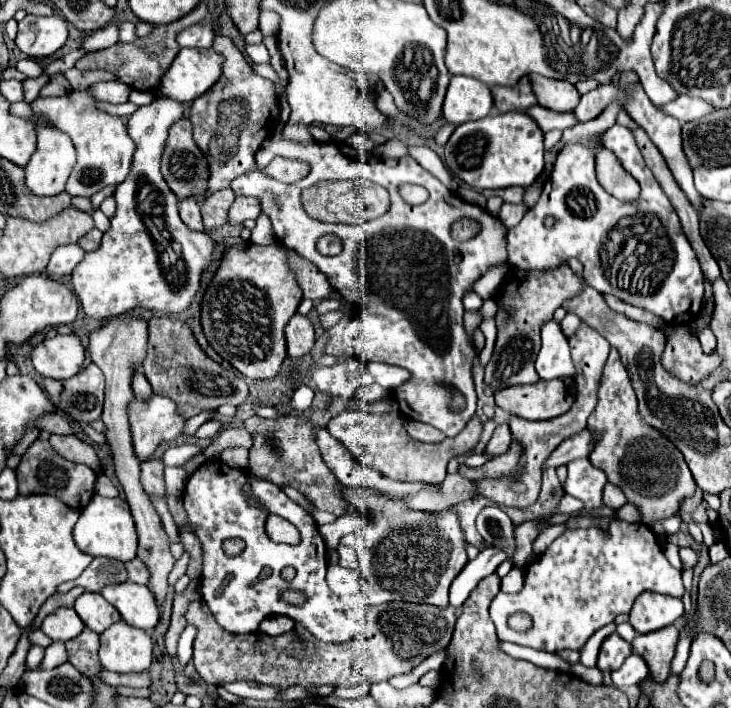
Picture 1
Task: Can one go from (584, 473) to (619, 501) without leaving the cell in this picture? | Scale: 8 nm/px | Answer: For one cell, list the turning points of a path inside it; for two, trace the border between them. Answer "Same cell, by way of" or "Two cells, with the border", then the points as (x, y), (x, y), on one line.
Two cells, with the border (604, 506), (602, 500), (602, 492), (603, 487), (605, 487), (605, 485), (608, 482)

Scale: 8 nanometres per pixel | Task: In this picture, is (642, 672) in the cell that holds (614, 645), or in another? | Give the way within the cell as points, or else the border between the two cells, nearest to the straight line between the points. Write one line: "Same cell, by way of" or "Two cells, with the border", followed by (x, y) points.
Two cells, with the border (611, 673), (620, 669), (625, 659), (634, 652)

